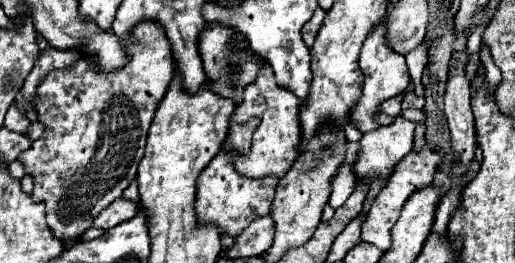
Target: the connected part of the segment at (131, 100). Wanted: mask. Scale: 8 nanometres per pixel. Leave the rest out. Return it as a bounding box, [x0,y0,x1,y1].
[18,20,174,240]

